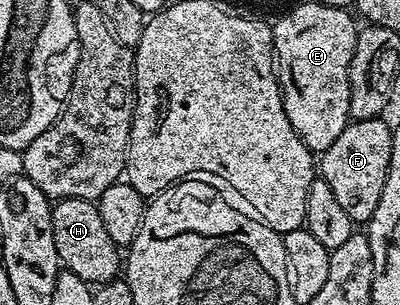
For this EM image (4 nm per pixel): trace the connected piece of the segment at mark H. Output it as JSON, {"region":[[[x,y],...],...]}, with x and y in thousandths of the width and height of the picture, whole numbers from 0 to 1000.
{"region":[[[150,649],[133,666],[125,705],[130,787],[140,787],[145,852],[163,882],[190,892],[190,905],[235,938],[283,925],[298,908],[305,885],[305,833],[263,757],[260,721],[253,718],[238,666]]]}

